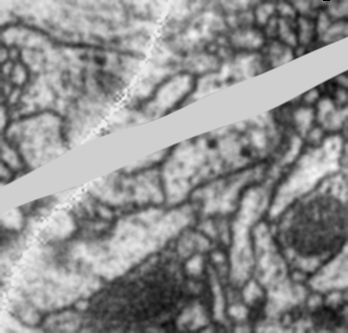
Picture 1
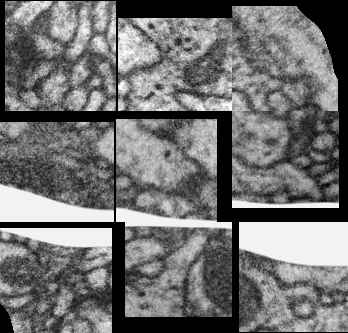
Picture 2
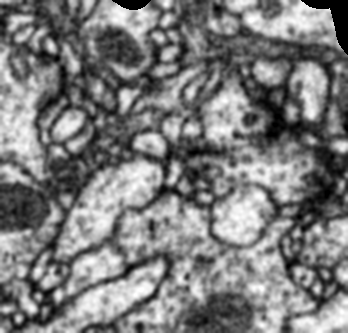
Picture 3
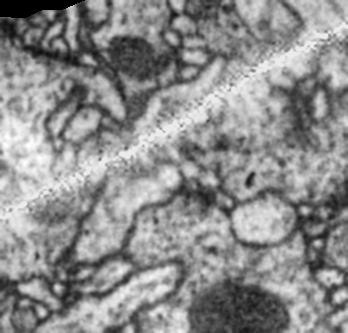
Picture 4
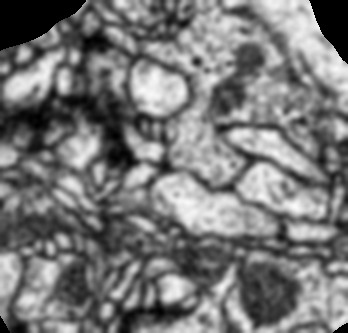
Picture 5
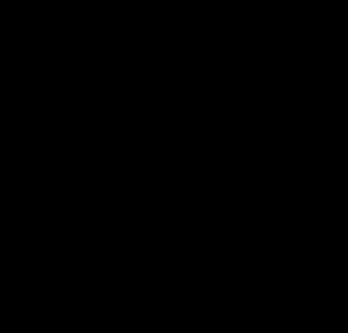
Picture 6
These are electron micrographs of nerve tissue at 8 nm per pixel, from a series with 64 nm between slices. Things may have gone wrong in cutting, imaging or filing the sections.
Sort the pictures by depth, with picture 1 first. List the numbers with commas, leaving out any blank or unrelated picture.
1, 2, 5, 3, 4

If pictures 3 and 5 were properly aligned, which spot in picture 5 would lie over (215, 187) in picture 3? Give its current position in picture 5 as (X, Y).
(150, 126)

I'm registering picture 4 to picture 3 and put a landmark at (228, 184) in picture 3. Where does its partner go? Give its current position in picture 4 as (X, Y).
(252, 182)

